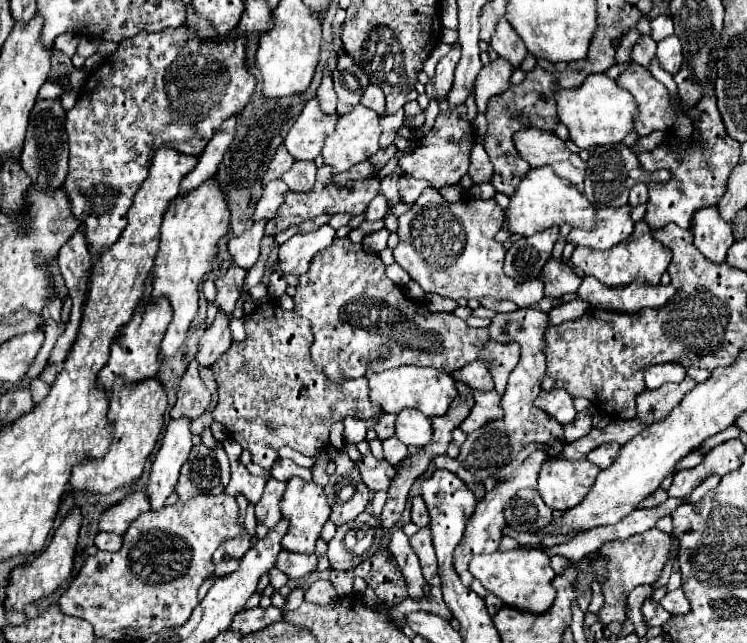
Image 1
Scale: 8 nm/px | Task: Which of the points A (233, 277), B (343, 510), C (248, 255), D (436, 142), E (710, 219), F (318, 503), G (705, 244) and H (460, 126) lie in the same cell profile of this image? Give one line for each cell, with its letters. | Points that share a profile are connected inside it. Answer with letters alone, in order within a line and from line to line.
A
B
C
D H
E G
F

